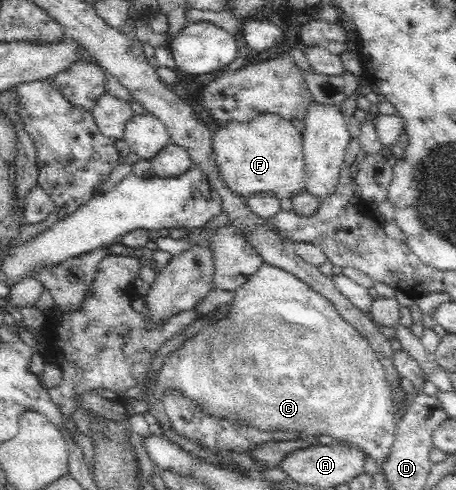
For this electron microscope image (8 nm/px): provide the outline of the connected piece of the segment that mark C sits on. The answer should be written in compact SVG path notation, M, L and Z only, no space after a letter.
M264 263L254 276L249 277L247 284L243 284L235 291L236 294L231 304L226 307L218 319L212 322L211 328L202 328L195 336L187 338L187 342L181 342L175 350L167 354L161 368L153 376L155 395L159 399L163 399L166 388L171 387L171 389L181 391L187 399L198 403L198 406L207 415L213 415L213 417L237 419L239 423L259 427L263 431L305 432L305 437L328 435L345 443L354 443L354 446L361 447L363 451L376 458L379 466L383 467L394 442L397 409L392 395L393 389L391 389L391 385L387 380L386 371L377 358L371 343L349 322L346 322L335 306L323 295L315 292L306 282L275 266Z

